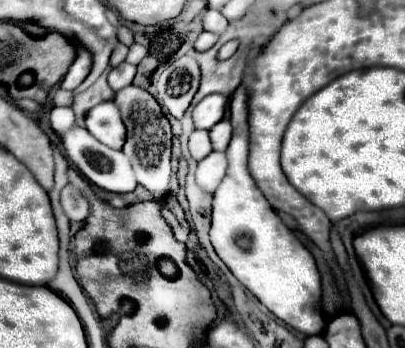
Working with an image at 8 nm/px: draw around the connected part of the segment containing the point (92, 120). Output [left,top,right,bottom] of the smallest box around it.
[86,101,126,149]

